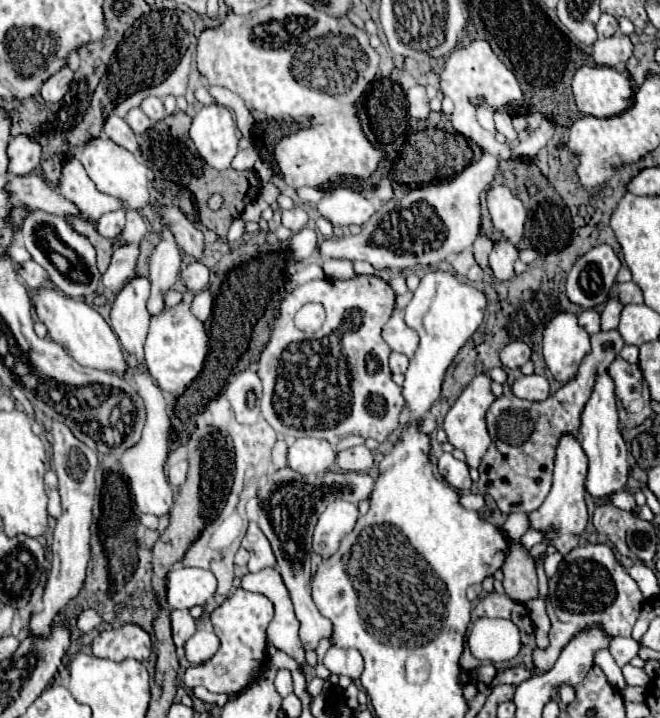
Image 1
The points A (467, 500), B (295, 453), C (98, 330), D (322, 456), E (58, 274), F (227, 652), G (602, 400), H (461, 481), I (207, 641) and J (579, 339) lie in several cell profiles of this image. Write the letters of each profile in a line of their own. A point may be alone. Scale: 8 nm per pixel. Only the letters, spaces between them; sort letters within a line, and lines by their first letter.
A
B D
C
E
F
G
H
I
J

